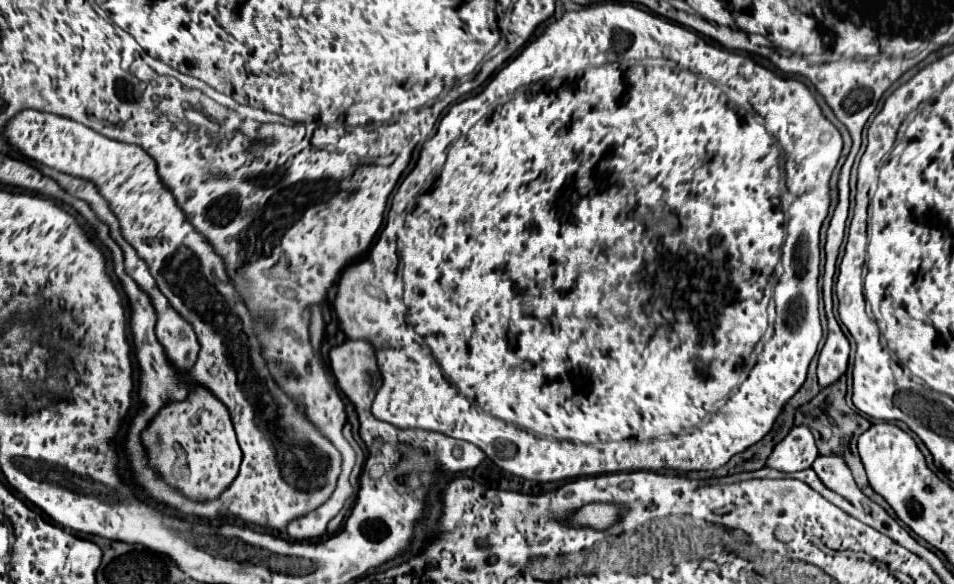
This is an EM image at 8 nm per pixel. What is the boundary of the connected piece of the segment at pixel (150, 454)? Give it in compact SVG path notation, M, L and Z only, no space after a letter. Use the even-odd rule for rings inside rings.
M192 386L184 402L170 402L160 408L140 434L140 440L146 450L146 466L156 472L160 480L168 484L174 492L178 492L182 498L194 502L216 500L234 482L242 461L242 451L234 436L228 408L204 386Z

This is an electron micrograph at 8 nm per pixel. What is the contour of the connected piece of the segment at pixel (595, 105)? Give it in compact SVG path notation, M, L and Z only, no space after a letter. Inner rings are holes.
M601 2L600 4L594 4L594 6L585 6L582 10L566 12L560 20L556 20L556 22L552 22L548 26L544 36L534 40L504 70L500 70L498 76L493 78L489 85L486 85L478 95L451 106L449 112L439 123L437 133L423 145L418 163L396 191L387 215L387 223L376 244L368 250L366 256L362 256L360 260L354 260L352 264L348 264L342 270L340 278L338 278L338 284L336 284L338 290L336 290L336 298L334 298L334 304L332 304L332 308L336 312L338 326L346 334L346 338L350 338L350 340L366 340L366 342L370 342L374 346L376 362L378 362L378 368L380 368L380 374L382 374L382 386L378 388L378 394L376 394L374 404L372 404L374 418L378 418L382 422L388 422L388 424L392 424L396 428L422 428L422 430L430 430L430 432L440 432L440 434L456 438L456 440L466 440L470 444L476 444L498 468L502 468L502 470L506 470L506 472L510 472L514 476L520 476L520 478L526 478L526 480L534 480L534 482L558 482L558 480L576 478L576 476L594 476L594 474L624 472L624 470L688 474L688 472L704 472L704 470L720 468L734 454L744 452L746 448L750 448L752 444L762 440L772 430L772 426L774 426L776 418L782 414L786 402L804 384L806 372L808 372L808 364L810 364L810 360L816 354L818 342L822 338L822 326L820 326L818 310L820 300L818 288L820 275L820 228L822 228L824 216L828 216L828 208L830 208L830 178L832 178L834 168L838 164L838 158L840 158L840 152L842 152L842 144L844 142L842 142L842 136L840 136L838 128L822 114L822 110L820 110L812 90L795 77L782 78L776 72L770 72L768 68L756 64L748 56L742 56L742 54L718 48L718 46L706 42L700 34L694 34L692 30L688 30L688 28L684 28L680 24L674 24L674 22L662 18L662 16L654 16L654 14L650 14L650 12L642 10L642 8L630 6L628 3ZM644 60L650 60L652 64L648 64L648 66L642 64L640 66L638 62L644 62ZM782 158L784 158L784 165L781 165L780 176L784 182L784 192L787 191L794 194L794 201L790 204L785 225L784 216L782 216L782 220L780 220L780 212L776 216L776 210L778 210L778 204L780 204L778 202L780 190L778 190L776 182L772 180L772 172L774 170L778 172L778 160L782 160ZM421 194L426 202L424 204L416 204L418 210L414 210L416 199ZM762 214L770 214L770 218L768 218L770 226L766 226L766 228L762 226ZM772 286L774 286L774 304L776 304L776 319L773 321L768 320L768 316L766 316L766 306L768 306L768 302L772 298Z

